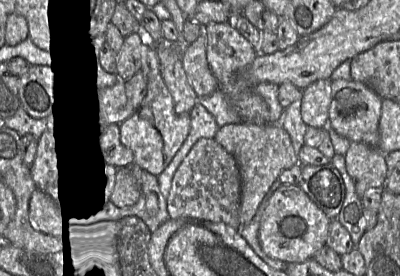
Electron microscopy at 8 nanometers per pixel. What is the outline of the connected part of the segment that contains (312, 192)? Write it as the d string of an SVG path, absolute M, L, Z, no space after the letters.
M333 164L302 165L302 179L298 185L331 220L336 220L343 207L346 187Z

